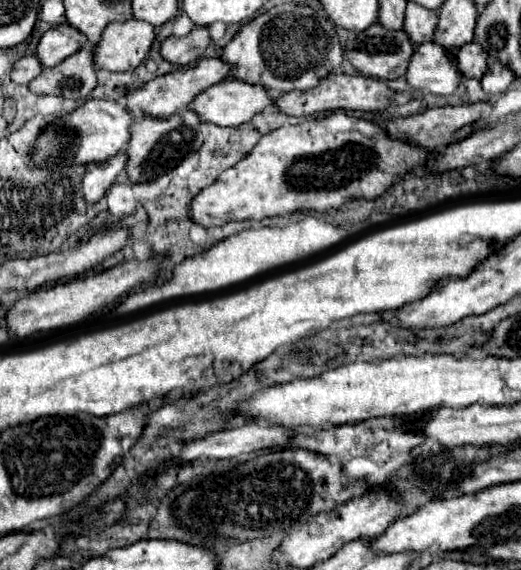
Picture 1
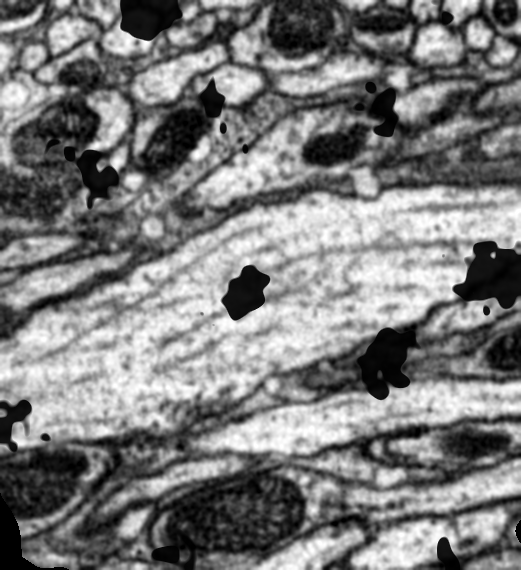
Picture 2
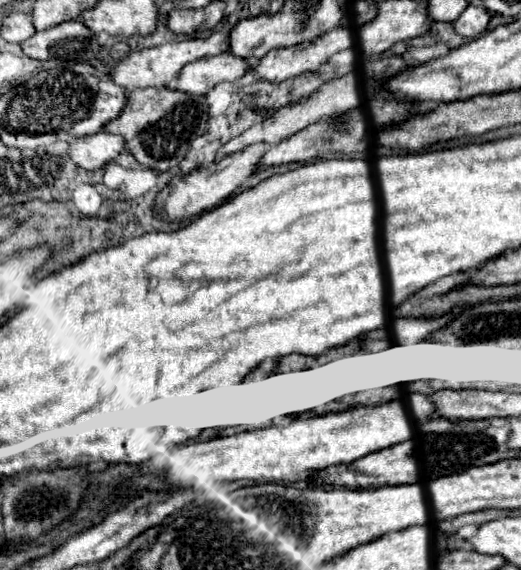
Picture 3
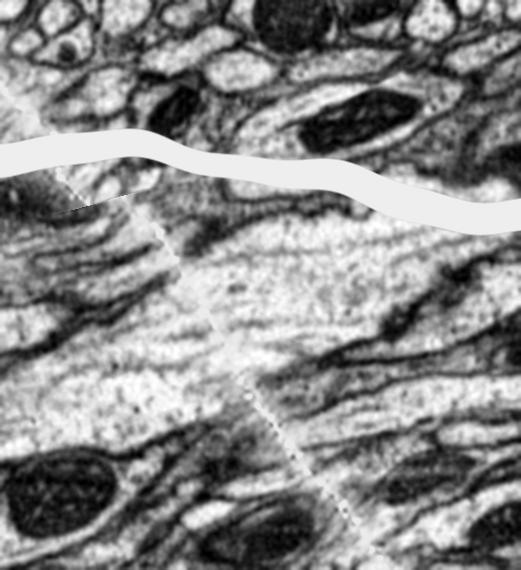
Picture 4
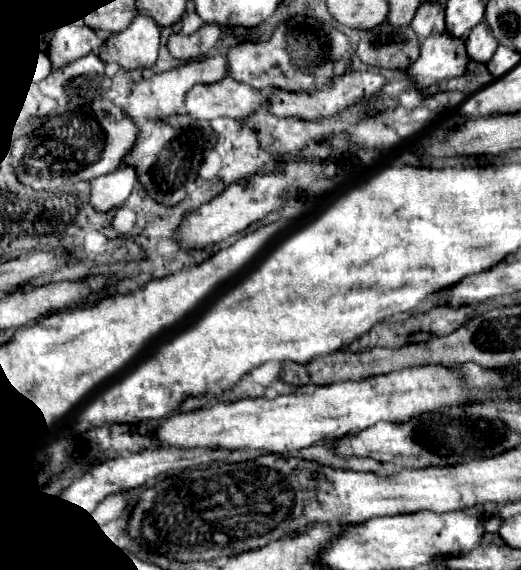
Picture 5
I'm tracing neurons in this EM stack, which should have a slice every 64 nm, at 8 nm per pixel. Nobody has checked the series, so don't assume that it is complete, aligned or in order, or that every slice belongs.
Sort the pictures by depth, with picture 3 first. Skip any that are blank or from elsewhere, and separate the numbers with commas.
3, 5, 2, 1, 4

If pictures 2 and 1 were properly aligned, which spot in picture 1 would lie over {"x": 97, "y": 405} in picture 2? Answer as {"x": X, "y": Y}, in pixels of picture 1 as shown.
{"x": 106, "y": 377}

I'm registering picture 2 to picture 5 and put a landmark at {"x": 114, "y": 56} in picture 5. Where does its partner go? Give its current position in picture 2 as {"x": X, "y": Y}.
{"x": 106, "y": 46}

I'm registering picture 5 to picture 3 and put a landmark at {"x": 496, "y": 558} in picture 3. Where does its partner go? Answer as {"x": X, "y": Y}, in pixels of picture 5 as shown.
{"x": 518, "y": 555}

